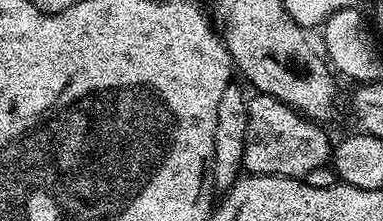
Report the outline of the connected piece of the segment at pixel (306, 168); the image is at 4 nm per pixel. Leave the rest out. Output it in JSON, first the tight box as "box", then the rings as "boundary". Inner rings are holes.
{"box":[243,93,334,179],"boundary":[[[257,93],[248,103],[248,127],[244,141],[243,169],[248,174],[273,174],[283,178],[307,179],[314,168],[329,165],[334,149],[333,143],[328,143],[328,134],[319,121],[307,118],[305,114],[286,105],[282,100]]]}

